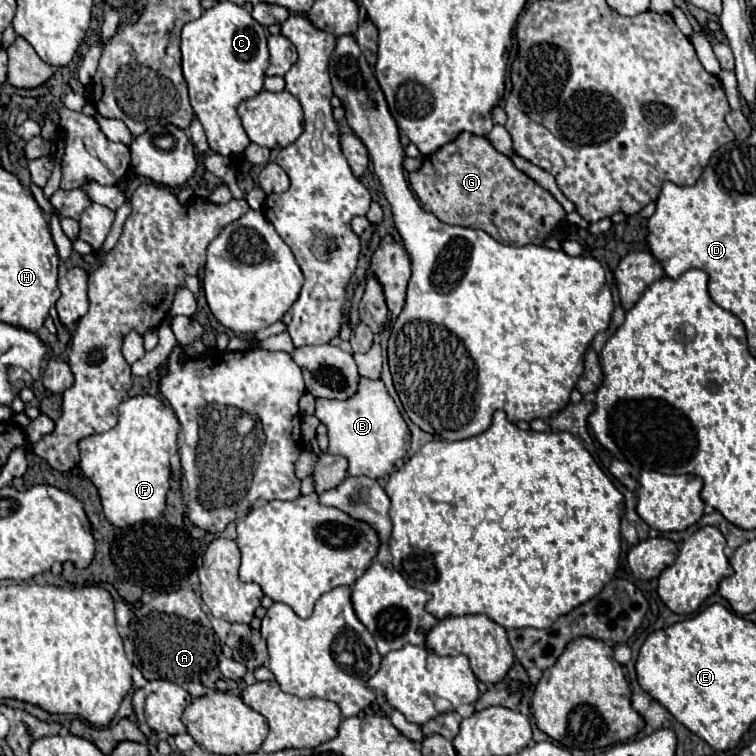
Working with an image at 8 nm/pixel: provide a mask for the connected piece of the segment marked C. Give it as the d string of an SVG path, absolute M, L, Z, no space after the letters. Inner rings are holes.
M221 1L195 21L185 23L181 31L183 75L189 85L191 107L201 121L211 151L237 161L237 179L243 179L253 165L243 161L249 137L237 115L237 107L243 99L257 95L263 89L265 69L269 65L267 37L263 27L253 21L243 7Z

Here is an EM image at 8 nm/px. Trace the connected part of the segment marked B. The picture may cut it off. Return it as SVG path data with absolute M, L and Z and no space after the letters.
M359 377L357 391L345 401L317 399L315 415L327 427L327 451L349 461L349 475L367 475L379 479L387 475L409 449L409 427L381 379Z

